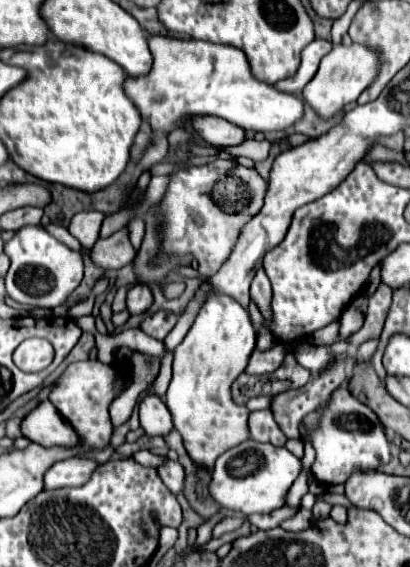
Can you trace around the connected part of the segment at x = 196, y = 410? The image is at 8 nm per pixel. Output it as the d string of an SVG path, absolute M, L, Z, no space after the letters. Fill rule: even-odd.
M211 296L201 306L185 340L173 352L173 380L165 404L173 416L175 430L183 438L189 458L195 466L209 472L219 454L249 438L249 410L233 402L231 384L247 368L255 338L257 330L243 306L227 296Z

